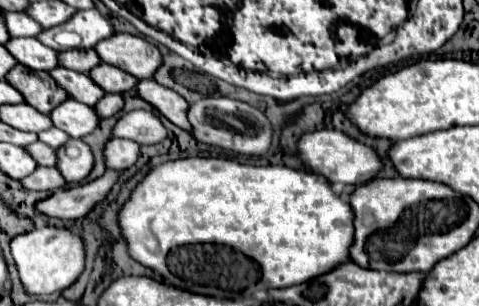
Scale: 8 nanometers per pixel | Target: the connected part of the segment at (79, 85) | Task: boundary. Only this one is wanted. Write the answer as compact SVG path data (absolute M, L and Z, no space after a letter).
M57 67L57 69L51 69L49 75L57 81L57 85L61 89L67 91L67 95L71 99L77 99L79 103L95 107L95 101L99 101L105 95L105 91L101 87L97 87L91 81L91 77L85 73L77 73L77 71L71 71L65 67Z

